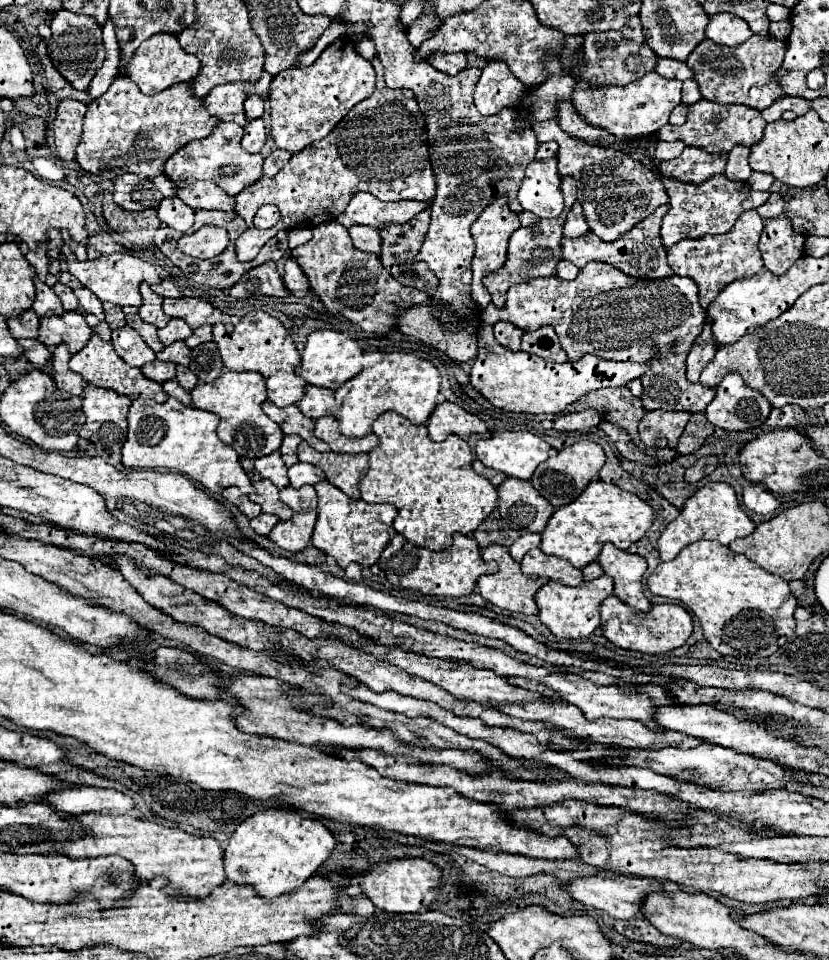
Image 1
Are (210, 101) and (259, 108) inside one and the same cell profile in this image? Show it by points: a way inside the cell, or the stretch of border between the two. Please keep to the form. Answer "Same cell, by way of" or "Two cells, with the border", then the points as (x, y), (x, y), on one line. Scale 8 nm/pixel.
Two cells, with the border (250, 121), (247, 120), (247, 115), (244, 111), (245, 100), (252, 95), (265, 96)

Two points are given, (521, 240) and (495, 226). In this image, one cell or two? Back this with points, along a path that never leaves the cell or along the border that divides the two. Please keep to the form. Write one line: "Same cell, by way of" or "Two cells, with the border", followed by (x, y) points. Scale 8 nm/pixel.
Two cells, with the border (492, 301), (489, 291), (483, 284), (484, 277), (496, 272), (505, 265), (510, 237), (515, 230), (522, 227)

